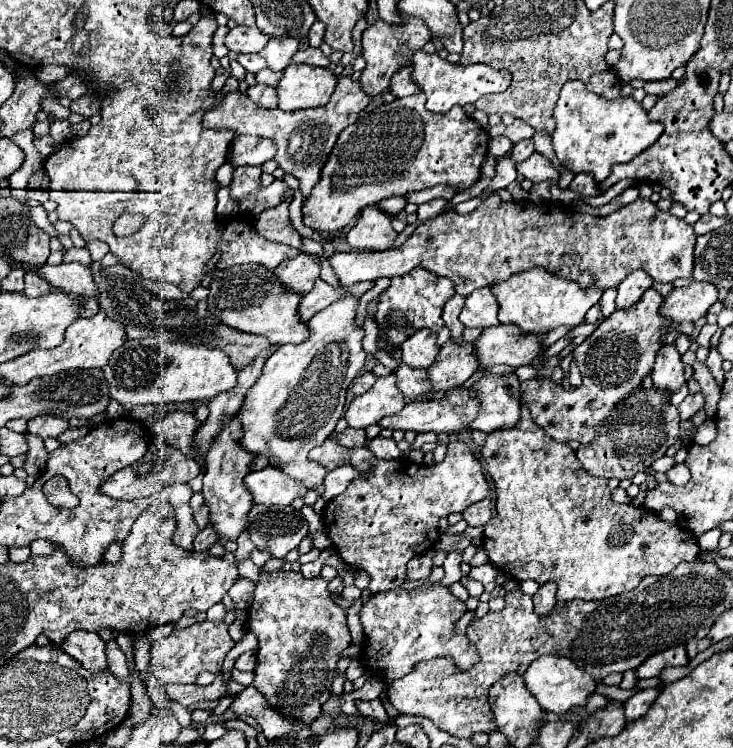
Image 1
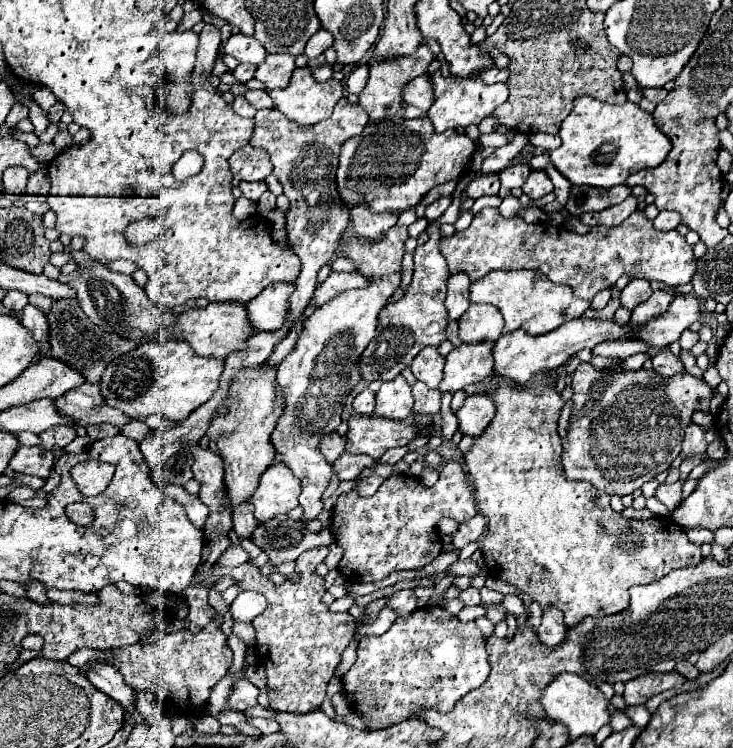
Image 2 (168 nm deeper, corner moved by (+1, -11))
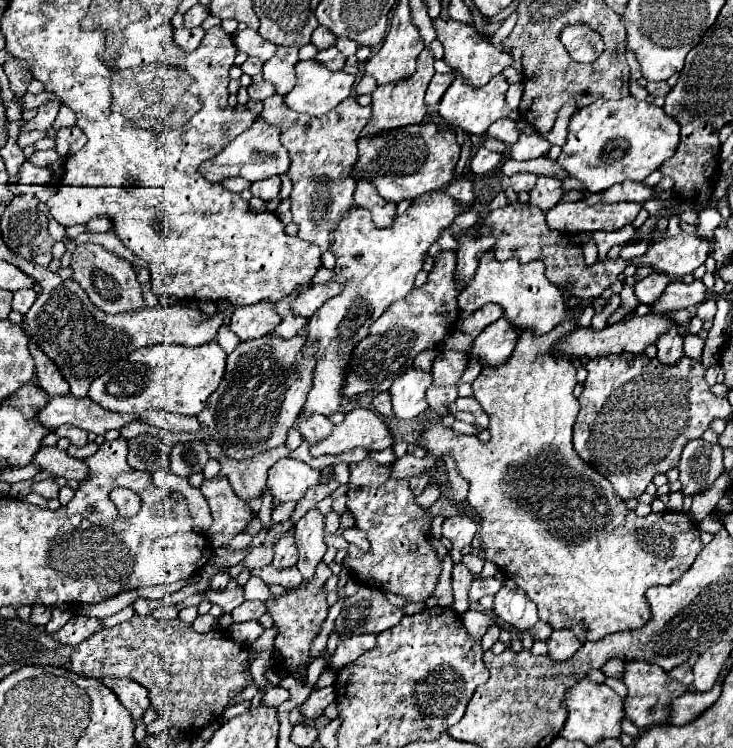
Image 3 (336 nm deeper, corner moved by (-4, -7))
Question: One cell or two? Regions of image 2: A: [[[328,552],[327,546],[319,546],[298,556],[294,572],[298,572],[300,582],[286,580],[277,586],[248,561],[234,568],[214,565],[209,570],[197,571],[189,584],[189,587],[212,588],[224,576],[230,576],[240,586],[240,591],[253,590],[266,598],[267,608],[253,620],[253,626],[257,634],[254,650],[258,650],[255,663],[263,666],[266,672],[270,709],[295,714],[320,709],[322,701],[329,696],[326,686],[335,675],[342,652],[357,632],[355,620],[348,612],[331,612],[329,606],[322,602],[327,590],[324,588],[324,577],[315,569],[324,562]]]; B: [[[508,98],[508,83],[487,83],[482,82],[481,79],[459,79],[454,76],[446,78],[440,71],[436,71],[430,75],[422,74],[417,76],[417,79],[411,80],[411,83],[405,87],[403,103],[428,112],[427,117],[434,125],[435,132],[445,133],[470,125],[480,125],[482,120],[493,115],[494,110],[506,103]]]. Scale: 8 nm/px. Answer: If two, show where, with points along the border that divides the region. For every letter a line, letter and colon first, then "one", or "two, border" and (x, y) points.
A: one
B: two, border (430, 74), (434, 99), (427, 111)

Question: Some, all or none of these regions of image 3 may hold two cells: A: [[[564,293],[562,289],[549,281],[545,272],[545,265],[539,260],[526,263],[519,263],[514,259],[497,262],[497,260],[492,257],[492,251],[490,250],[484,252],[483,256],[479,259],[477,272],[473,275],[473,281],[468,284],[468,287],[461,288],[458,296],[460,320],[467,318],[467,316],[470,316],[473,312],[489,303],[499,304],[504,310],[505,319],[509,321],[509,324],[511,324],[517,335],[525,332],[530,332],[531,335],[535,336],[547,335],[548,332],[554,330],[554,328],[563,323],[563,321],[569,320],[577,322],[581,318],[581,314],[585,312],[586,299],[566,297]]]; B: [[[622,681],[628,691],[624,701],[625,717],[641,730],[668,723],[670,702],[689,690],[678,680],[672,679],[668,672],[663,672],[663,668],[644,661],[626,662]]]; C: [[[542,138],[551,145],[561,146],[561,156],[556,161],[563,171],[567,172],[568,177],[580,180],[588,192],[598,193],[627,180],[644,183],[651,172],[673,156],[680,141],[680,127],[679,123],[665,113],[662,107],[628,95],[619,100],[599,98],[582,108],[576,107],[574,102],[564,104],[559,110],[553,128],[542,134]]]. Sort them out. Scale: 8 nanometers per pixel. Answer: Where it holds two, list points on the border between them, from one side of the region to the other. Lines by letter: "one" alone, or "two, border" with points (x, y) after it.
A: one
B: one
C: two, border (578, 108), (569, 118), (566, 139), (562, 147)

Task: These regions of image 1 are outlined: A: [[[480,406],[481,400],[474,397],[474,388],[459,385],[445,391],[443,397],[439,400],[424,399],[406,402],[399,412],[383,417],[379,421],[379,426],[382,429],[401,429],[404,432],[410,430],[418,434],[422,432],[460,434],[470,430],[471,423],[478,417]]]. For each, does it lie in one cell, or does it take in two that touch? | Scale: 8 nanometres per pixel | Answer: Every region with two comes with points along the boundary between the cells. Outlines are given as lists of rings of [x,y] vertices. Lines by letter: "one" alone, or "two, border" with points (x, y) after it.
A: one

